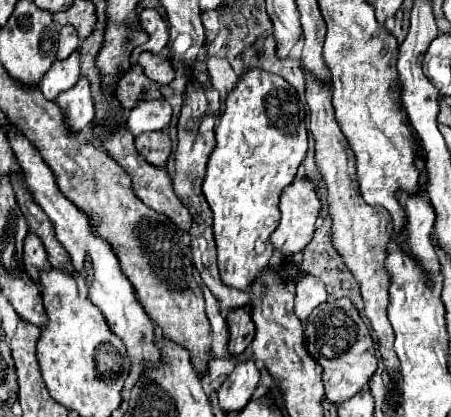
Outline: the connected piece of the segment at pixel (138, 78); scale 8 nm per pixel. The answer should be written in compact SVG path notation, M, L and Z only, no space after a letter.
M134 64L134 70L130 70L130 74L122 74L122 82L118 82L116 98L126 110L132 110L140 100L162 98L162 92L160 86L144 74L142 66Z

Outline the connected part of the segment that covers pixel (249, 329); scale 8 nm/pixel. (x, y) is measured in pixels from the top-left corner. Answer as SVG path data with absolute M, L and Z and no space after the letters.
M250 306L244 308L236 308L234 312L228 314L226 322L230 326L230 342L228 342L228 350L232 356L242 354L250 342L254 340L254 320L250 314Z

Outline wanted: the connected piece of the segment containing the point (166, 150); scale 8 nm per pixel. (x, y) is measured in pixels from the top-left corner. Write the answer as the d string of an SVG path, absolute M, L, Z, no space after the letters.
M150 132L150 134L140 134L136 136L134 140L136 144L136 150L138 154L150 162L152 166L158 166L158 168L164 168L166 162L168 162L168 156L170 156L170 138L164 134L164 132Z

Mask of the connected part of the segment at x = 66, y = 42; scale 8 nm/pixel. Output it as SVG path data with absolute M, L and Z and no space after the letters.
M62 26L60 38L58 38L58 60L66 60L74 50L78 50L80 36L74 30L74 26Z

